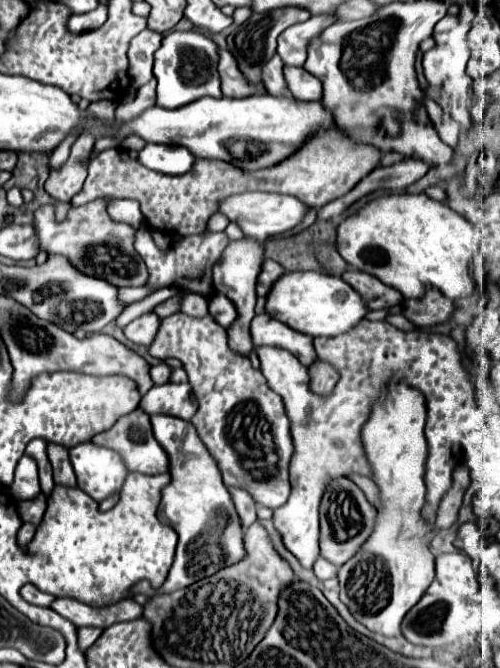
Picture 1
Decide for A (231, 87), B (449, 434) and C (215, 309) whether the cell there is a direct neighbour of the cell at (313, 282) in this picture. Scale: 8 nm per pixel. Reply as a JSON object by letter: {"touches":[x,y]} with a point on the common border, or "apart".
{"A":"apart","B":{"touches":[342,333]},"C":"apart"}

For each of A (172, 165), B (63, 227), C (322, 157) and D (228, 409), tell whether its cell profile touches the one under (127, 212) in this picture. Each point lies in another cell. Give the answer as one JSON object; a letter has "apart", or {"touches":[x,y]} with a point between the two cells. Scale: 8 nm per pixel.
{"A":"apart","B":{"touches":[116,218]},"C":{"touches":[136,202]},"D":"apart"}

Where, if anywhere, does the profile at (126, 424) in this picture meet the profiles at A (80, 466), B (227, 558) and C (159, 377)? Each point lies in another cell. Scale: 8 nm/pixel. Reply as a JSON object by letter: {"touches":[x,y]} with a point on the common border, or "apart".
{"A":{"touches":[113,450]},"B":{"touches":[160,443]},"C":"apart"}

